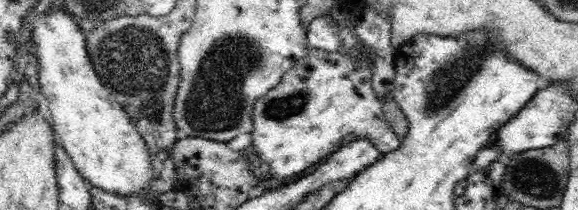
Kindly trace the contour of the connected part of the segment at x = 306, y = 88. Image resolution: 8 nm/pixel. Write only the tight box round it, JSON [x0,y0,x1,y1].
[251,48,401,180]

